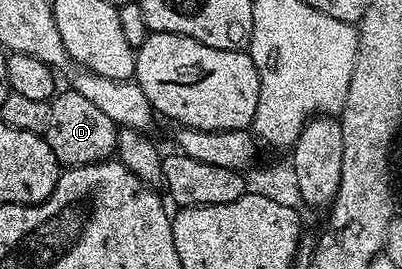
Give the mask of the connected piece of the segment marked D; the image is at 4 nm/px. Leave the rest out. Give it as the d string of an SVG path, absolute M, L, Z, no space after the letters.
M65 89L53 96L49 108L51 117L47 117L47 129L43 137L47 145L51 145L51 153L55 153L62 168L104 163L114 158L119 128L111 121L111 117L107 117L107 113L103 113L92 101L87 101L87 97Z

